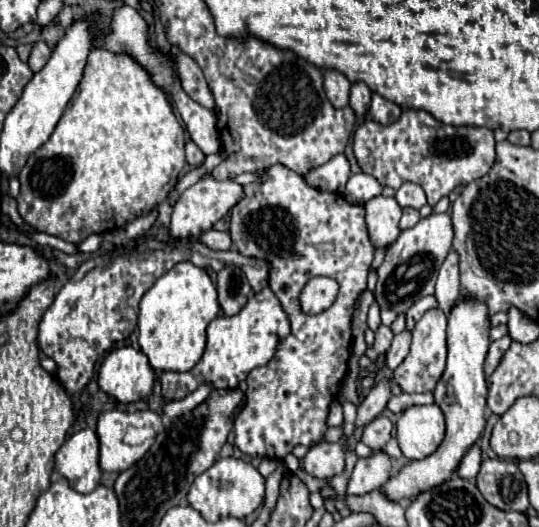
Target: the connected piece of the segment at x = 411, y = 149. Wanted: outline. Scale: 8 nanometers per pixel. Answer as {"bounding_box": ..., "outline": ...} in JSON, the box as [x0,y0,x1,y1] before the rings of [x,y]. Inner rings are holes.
{"bounding_box":[354,109,494,207],"outline":[[[404,109],[400,121],[392,125],[380,125],[366,117],[354,131],[354,155],[360,169],[376,177],[380,185],[398,189],[402,183],[412,181],[426,191],[428,205],[434,207],[454,187],[468,185],[490,171],[494,163],[494,133],[486,127],[444,125],[422,109]]]}

